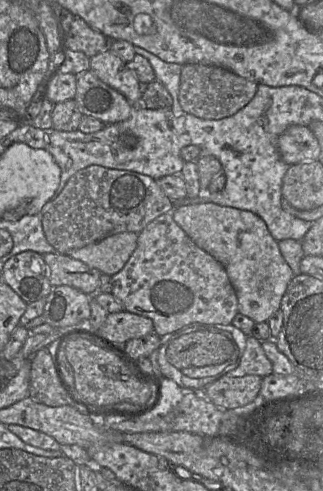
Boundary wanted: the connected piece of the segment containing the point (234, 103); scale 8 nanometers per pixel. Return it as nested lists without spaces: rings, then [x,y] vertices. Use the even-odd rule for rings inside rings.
[[[204,64],[182,65],[179,103],[182,109],[202,119],[222,119],[234,115],[255,96],[258,83],[247,80],[230,70]]]

